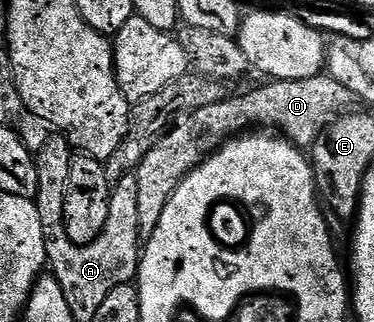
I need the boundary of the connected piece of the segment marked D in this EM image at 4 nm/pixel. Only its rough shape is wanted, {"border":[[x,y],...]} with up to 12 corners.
{"border":[[323,72],[187,110],[135,170],[139,239],[231,138],[314,145],[355,105]]}

